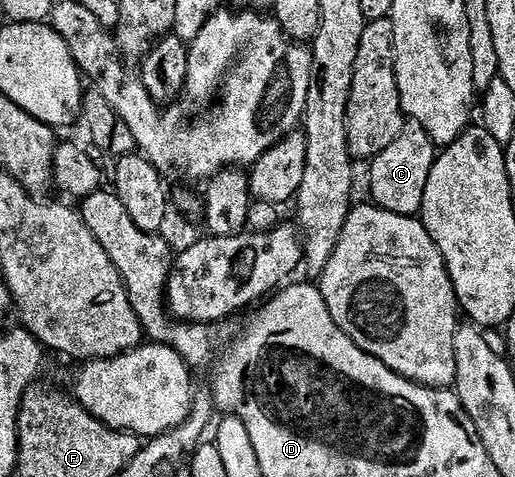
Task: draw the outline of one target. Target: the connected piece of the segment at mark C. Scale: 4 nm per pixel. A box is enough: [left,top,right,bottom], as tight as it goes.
[369,122,436,217]

